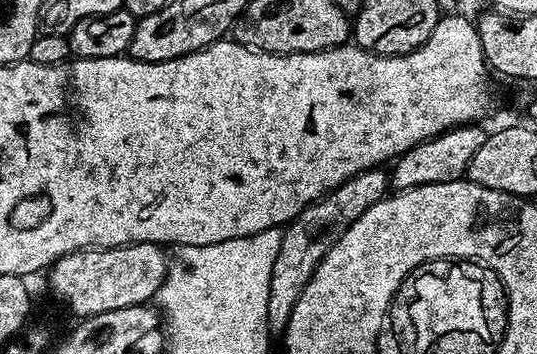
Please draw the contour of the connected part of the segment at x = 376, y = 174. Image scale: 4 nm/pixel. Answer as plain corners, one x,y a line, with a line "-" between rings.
375,169
353,175
344,185
310,203
290,223
285,224
280,253
272,265
272,281
268,285
268,321
274,333
285,332
288,317
304,291
304,285
320,265
331,245
364,214
376,201
385,199
388,194
388,175
385,170

